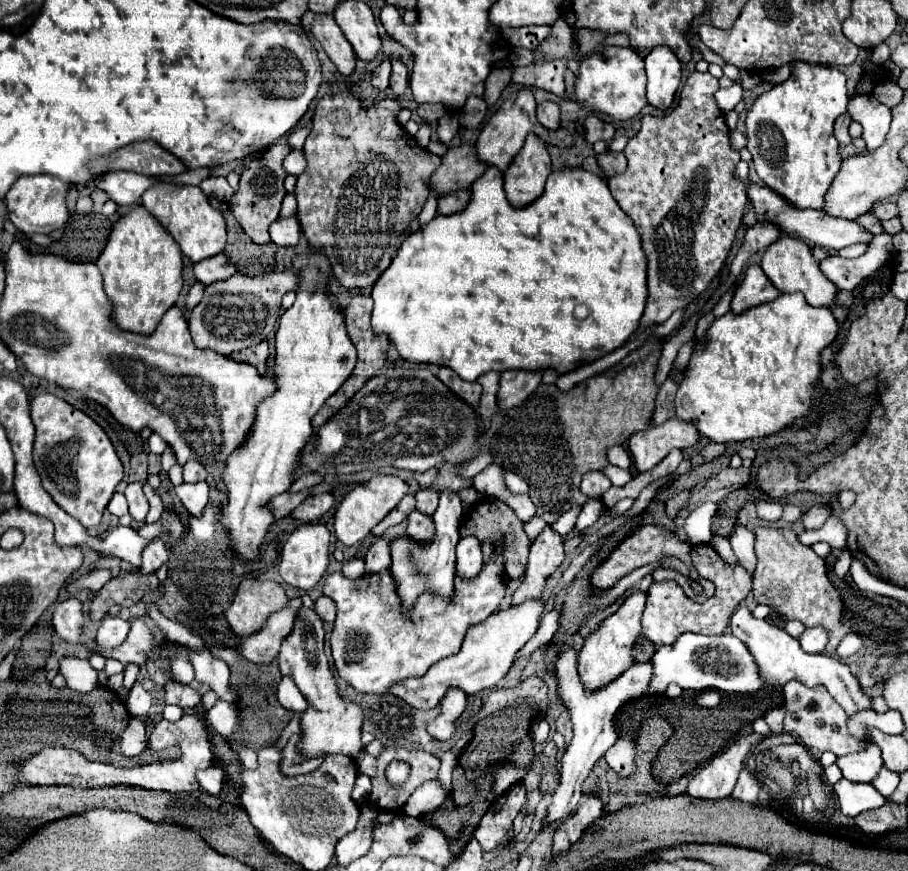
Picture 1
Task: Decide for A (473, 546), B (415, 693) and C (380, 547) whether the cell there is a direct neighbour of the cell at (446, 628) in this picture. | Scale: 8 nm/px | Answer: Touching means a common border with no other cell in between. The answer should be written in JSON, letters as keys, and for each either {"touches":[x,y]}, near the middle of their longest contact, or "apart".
{"A":{"touches":[473,578]},"B":{"touches":[445,656]},"C":{"touches":[375,572]}}

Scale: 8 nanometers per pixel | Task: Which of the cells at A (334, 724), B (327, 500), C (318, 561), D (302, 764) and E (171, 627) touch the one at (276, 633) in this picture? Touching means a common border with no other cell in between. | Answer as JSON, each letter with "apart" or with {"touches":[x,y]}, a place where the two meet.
{"A":{"touches":[287,634]},"B":"apart","C":"apart","D":"apart","E":"apart"}

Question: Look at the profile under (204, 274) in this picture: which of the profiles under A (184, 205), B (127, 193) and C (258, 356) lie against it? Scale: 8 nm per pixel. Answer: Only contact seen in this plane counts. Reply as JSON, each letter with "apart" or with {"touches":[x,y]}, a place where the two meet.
{"A":{"touches":[208,257]},"B":"apart","C":"apart"}

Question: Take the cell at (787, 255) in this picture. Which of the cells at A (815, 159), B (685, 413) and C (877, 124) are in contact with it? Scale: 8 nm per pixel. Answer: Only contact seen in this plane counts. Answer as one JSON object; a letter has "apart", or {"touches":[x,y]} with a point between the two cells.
{"A":"apart","B":{"touches":[806,299]},"C":"apart"}

